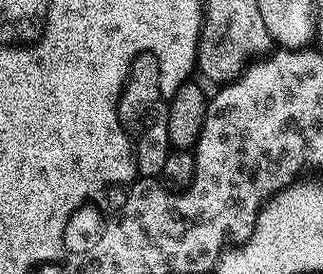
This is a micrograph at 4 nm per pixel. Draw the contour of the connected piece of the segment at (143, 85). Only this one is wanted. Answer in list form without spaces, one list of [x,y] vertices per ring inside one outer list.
[[[138,56],[129,65],[129,77],[121,88],[117,101],[117,118],[121,127],[129,135],[133,144],[133,163],[137,165],[137,174],[141,178],[156,179],[163,172],[163,163],[170,152],[167,136],[167,112],[169,104],[166,95],[161,93],[159,79],[154,73],[157,60],[152,56]]]

